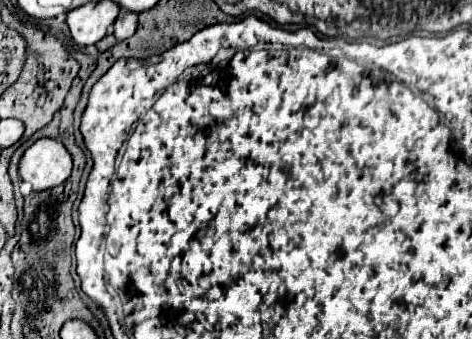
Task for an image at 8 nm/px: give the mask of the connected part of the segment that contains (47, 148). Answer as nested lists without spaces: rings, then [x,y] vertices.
[[[49,137],[37,139],[31,147],[25,149],[25,153],[19,161],[19,177],[21,177],[21,181],[29,183],[33,187],[33,191],[51,189],[51,187],[63,183],[69,175],[71,175],[71,155],[67,153],[65,145],[59,139],[49,139]]]

